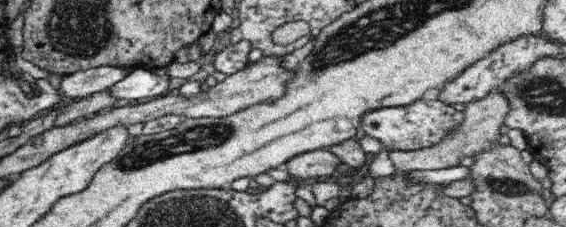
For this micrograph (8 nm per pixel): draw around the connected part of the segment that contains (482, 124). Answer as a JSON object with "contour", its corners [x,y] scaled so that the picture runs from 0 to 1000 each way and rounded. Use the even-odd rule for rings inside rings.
{"contour":[[[869,401],[852,436],[822,454],[816,533],[788,604],[770,639],[724,665],[689,665],[687,692],[700,740],[700,762],[717,771],[724,753],[767,753],[767,744],[795,744],[809,736],[820,692],[837,692],[841,674],[864,661],[873,634],[882,634],[883,555],[901,480],[892,419]]]}

